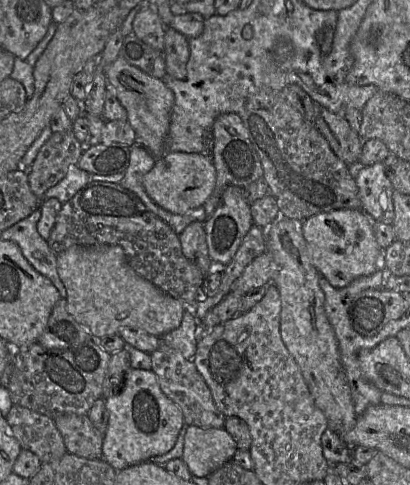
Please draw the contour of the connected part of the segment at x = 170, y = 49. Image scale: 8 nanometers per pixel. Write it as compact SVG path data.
M171 27L165 29L163 53L166 74L178 80L185 80L187 77L187 63L190 56L188 39Z

